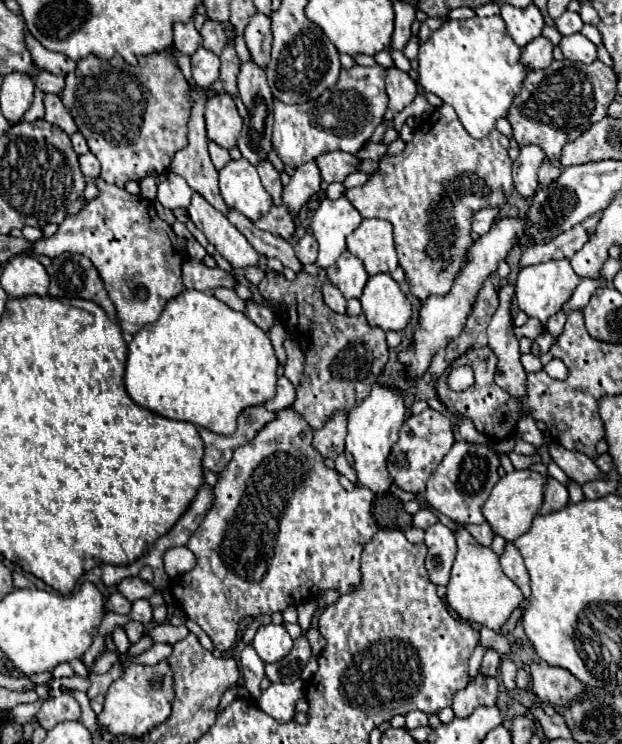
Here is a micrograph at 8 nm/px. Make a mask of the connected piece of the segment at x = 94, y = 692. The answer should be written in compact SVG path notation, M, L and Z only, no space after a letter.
M120 661L114 663L112 669L110 669L108 673L104 673L104 675L94 675L94 673L90 675L92 685L90 685L90 689L88 689L88 699L90 699L90 703L92 703L94 713L100 713L100 711L102 711L102 703L104 703L104 697L106 697L106 693L108 693L108 687L110 687L120 675L124 675L124 669L122 669Z

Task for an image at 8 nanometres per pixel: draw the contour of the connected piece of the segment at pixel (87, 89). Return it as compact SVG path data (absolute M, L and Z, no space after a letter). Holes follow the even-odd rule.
M172 47L140 57L138 59L140 67L120 67L120 65L128 65L124 63L124 59L120 59L120 55L116 55L114 59L100 59L96 55L88 55L80 59L76 71L66 77L66 87L60 97L68 113L76 121L78 131L88 141L90 151L98 157L102 165L100 177L106 183L124 187L126 181L142 181L148 175L168 171L168 163L172 161L172 155L184 149L188 143L188 119L190 119L192 105L190 105L188 83L176 64L176 55L172 53ZM150 89L156 91L164 89L166 95L154 97Z

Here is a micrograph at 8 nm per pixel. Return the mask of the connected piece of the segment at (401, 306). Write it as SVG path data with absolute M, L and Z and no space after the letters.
M388 273L368 277L360 303L368 323L384 331L402 331L412 317L408 297Z

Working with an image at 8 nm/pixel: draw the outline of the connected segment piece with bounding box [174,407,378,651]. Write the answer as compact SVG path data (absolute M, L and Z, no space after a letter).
M292 407L284 409L278 413L278 417L268 423L268 427L264 427L256 439L252 439L252 443L246 443L244 447L236 449L236 455L232 459L232 463L222 471L222 477L218 479L218 483L214 485L214 505L208 511L208 515L204 517L204 521L200 523L200 527L192 533L190 541L188 541L188 549L196 555L196 565L192 571L184 573L174 589L174 597L180 605L180 609L186 613L188 619L196 621L206 635L214 641L214 647L220 651L230 649L230 645L236 641L236 629L238 629L238 621L244 617L258 617L258 615L272 615L276 611L284 611L290 605L300 605L306 599L316 597L318 593L324 593L328 589L334 589L338 593L350 593L352 589L356 589L360 585L362 573L360 573L360 555L364 545L372 539L372 535L378 531L378 525L372 517L372 499L374 493L370 493L368 487L356 485L352 491L346 491L340 481L338 481L338 473L334 469L328 469L324 465L324 461L320 459L320 455L316 455L316 449L312 447L312 429L306 425L306 421L302 419L302 415L296 415L296 411L292 411Z

